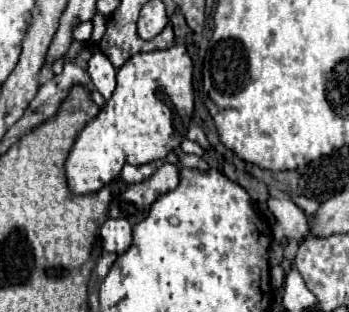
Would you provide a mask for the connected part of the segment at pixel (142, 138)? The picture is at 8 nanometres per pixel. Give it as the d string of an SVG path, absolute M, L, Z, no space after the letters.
M175 44L167 50L131 56L117 70L117 86L99 114L77 134L65 162L67 186L75 194L101 190L121 174L125 162L147 164L177 150L193 118L193 62L187 48Z

